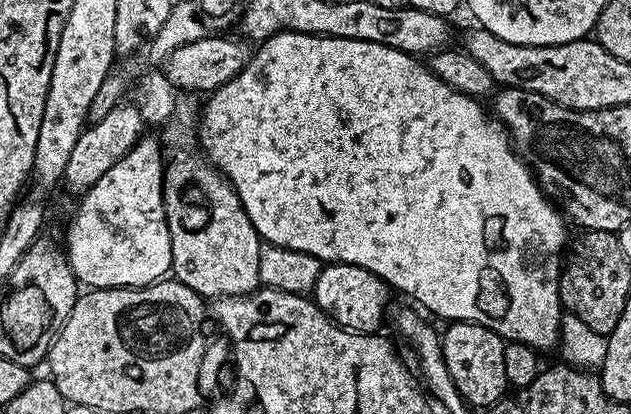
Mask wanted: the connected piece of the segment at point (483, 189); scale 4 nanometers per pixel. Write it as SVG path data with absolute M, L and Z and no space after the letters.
M278 32L275 36L262 41L252 51L251 60L241 70L241 74L237 74L235 78L225 82L216 92L212 92L206 97L207 105L201 108L201 119L197 124L198 143L201 145L207 159L235 187L236 194L241 198L241 206L245 210L245 214L249 214L249 222L253 222L260 241L276 244L277 246L285 246L289 250L301 250L305 254L313 254L318 260L328 264L361 266L365 270L369 270L381 277L396 293L404 292L405 295L412 296L420 304L420 306L418 305L420 309L428 308L433 315L440 316L443 322L472 320L474 324L480 324L489 330L493 330L498 336L503 337L504 341L515 341L534 350L541 350L541 348L554 349L559 343L559 322L561 319L561 305L559 302L561 257L564 255L565 245L569 240L569 235L567 236L566 230L563 229L563 224L565 225L564 217L561 215L558 207L544 196L538 182L531 175L530 168L519 159L519 155L516 154L515 149L511 146L506 128L499 123L498 119L493 118L492 113L488 109L487 113L479 105L482 103L476 97L461 94L457 90L453 90L453 86L445 86L445 82L441 82L441 78L437 78L437 74L431 71L424 61L422 64L419 60L422 59L416 58L410 52L402 52L393 46L385 46L381 42L365 42L364 40L333 38L332 36L310 36L304 32Z

